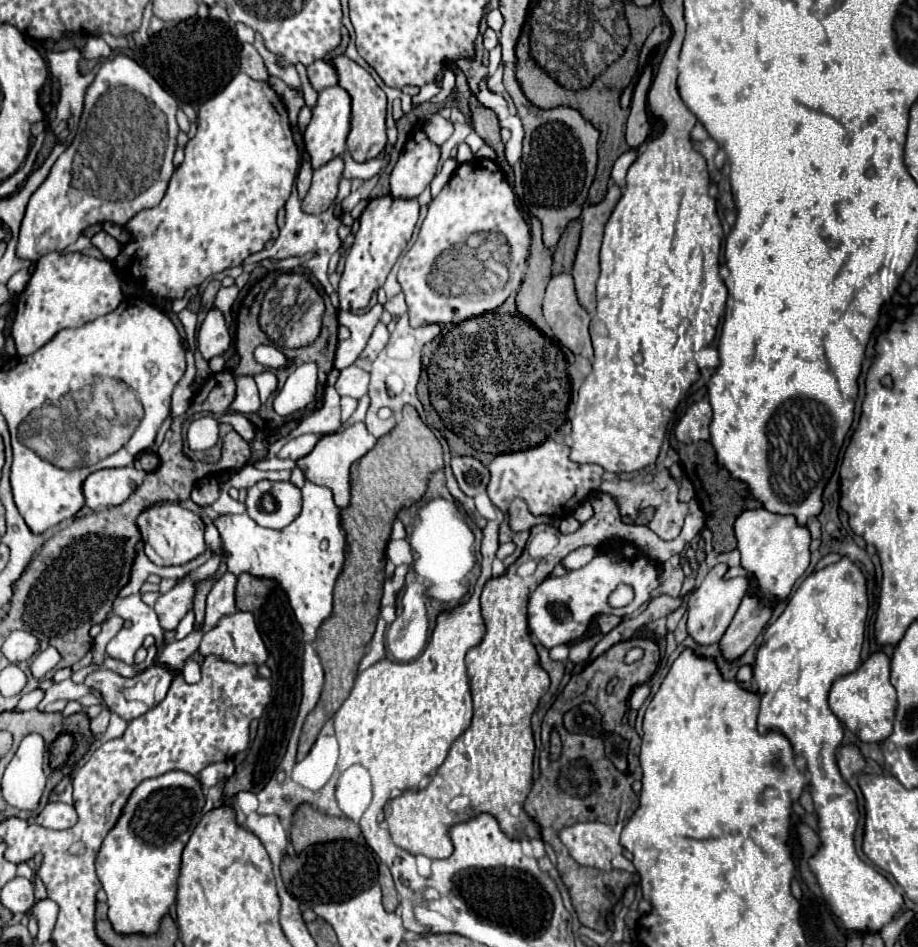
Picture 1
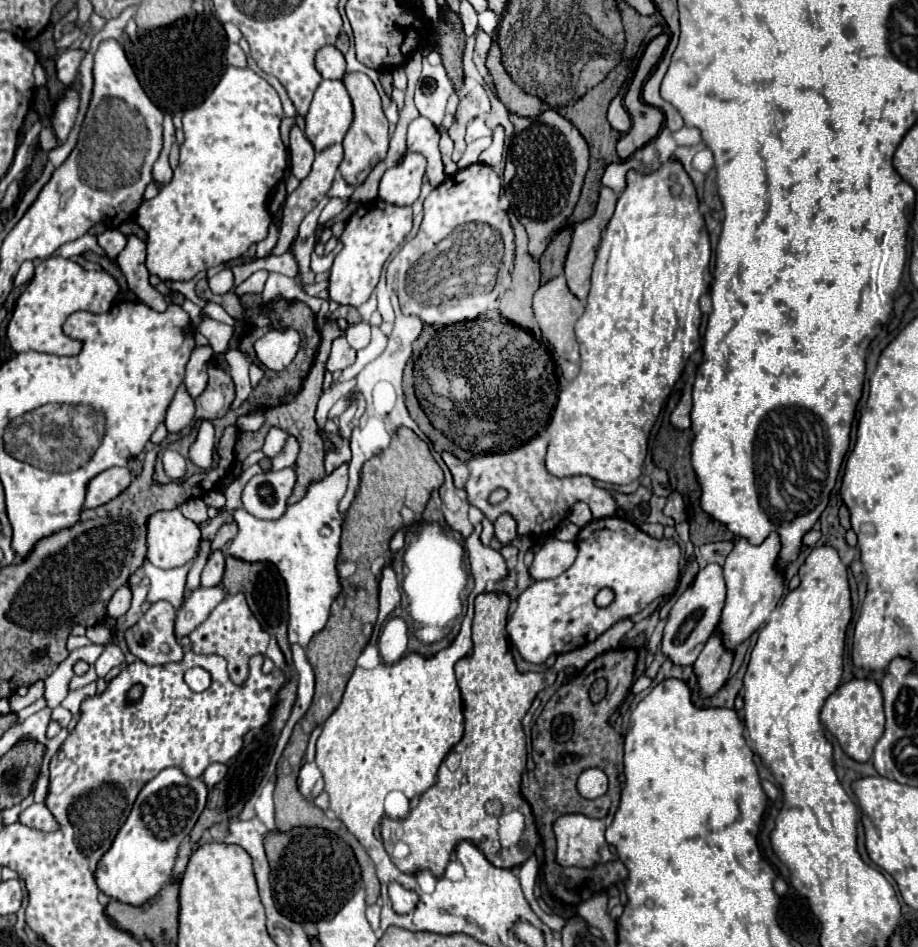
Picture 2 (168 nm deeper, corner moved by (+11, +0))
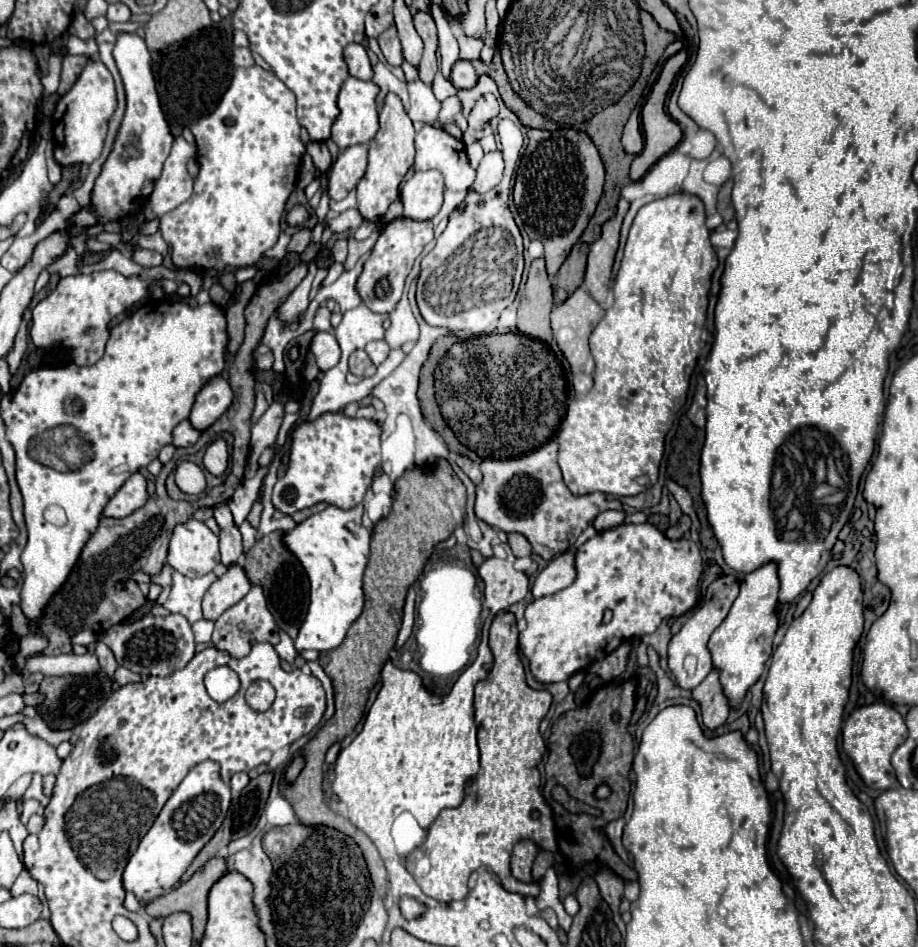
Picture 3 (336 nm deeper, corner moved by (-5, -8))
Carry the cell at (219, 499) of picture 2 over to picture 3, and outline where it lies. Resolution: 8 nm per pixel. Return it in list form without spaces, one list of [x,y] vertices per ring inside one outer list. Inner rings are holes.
[[[216,505],[214,507],[214,519],[220,527],[220,553],[222,553],[222,565],[230,567],[230,565],[244,566],[245,555],[243,554],[242,535],[240,529],[236,527],[232,513],[228,509],[228,505]]]

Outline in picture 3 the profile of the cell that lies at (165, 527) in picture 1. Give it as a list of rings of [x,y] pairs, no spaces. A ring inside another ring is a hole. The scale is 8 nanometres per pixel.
[[[188,519],[176,525],[168,549],[170,567],[186,577],[200,577],[210,573],[218,563],[218,537],[202,521]]]

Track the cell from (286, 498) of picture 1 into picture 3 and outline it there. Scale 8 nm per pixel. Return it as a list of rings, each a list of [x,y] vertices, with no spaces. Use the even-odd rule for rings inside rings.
[[[342,411],[322,413],[314,421],[306,419],[298,423],[290,433],[292,441],[290,441],[290,461],[286,475],[278,479],[274,485],[274,493],[272,493],[274,507],[284,515],[294,515],[296,511],[302,511],[316,503],[328,503],[340,509],[352,509],[358,503],[362,503],[372,483],[370,477],[374,477],[374,471],[380,465],[380,435],[382,435],[382,427],[378,421],[346,417]]]

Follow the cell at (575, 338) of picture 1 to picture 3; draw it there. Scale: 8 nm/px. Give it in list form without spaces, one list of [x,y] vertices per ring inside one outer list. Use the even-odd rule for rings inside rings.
[[[584,287],[576,289],[562,305],[552,309],[550,321],[552,321],[554,339],[560,347],[560,351],[564,353],[564,357],[568,359],[572,373],[580,373],[580,371],[586,371],[588,367],[594,367],[594,361],[592,361],[592,355],[588,349],[588,335],[600,323],[602,317],[604,317],[604,309],[590,297],[590,293]]]

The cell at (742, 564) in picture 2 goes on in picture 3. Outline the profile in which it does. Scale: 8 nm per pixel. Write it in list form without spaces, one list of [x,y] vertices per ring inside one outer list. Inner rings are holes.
[[[776,563],[762,565],[760,569],[746,575],[740,583],[740,595],[736,597],[728,617],[708,641],[712,665],[720,673],[722,691],[728,699],[730,709],[740,709],[748,689],[760,679],[766,661],[772,655],[772,641],[778,629],[778,615],[774,615],[778,611],[778,589],[780,581]]]

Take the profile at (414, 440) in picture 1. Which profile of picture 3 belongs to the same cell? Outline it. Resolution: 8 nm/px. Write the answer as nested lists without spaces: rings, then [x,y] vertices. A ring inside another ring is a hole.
[[[438,461],[438,467],[434,469],[412,469],[398,481],[398,491],[394,495],[394,505],[388,517],[384,517],[374,527],[372,543],[370,543],[370,561],[364,573],[364,595],[366,595],[366,607],[360,615],[360,619],[348,629],[348,635],[344,643],[332,651],[320,653],[318,663],[328,673],[334,685],[334,699],[336,699],[336,713],[334,717],[318,731],[316,737],[312,737],[304,745],[306,755],[306,767],[300,773],[298,781],[292,787],[282,785],[284,799],[292,805],[296,817],[304,825],[328,825],[334,827],[346,835],[350,835],[362,849],[364,859],[368,863],[368,871],[372,877],[372,883],[380,895],[386,893],[386,869],[384,863],[368,839],[366,833],[360,833],[348,819],[336,815],[328,805],[324,797],[324,757],[330,745],[342,741],[346,735],[354,731],[354,727],[364,717],[364,709],[370,697],[372,687],[380,679],[380,671],[384,663],[390,657],[390,651],[394,649],[400,621],[402,621],[402,607],[408,587],[422,575],[426,561],[430,559],[434,545],[440,541],[446,541],[454,529],[462,527],[466,515],[466,487],[456,477],[448,461]]]

